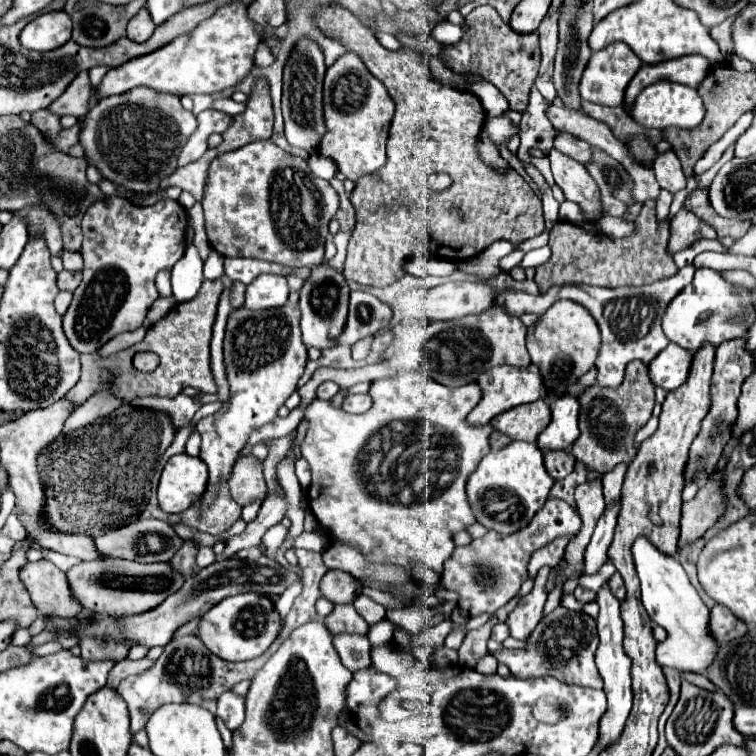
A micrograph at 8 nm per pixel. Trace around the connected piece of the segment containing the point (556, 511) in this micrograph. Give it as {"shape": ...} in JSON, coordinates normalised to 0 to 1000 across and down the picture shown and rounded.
{"shape":[[[728,657],[720,665],[717,676],[712,676],[712,681],[690,702],[683,702],[680,708],[659,708],[656,702],[646,702],[640,710],[627,713],[622,721],[603,724],[598,737],[590,742],[585,774],[608,787],[606,800],[622,813],[653,811],[661,803],[667,803],[696,769],[696,750],[704,731],[725,721],[738,708],[762,708],[767,702],[767,694],[770,689],[762,673],[757,673],[751,665],[741,660]]]}

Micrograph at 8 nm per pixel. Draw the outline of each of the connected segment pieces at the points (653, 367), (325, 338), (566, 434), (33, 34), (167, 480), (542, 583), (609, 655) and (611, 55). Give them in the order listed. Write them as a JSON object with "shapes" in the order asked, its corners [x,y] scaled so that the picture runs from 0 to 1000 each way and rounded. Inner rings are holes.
{"shapes":[[[[886,454],[860,480],[857,485],[860,504],[870,512],[878,512],[881,517],[892,517],[907,504],[913,480],[915,480],[915,467]]],[[[421,351],[413,356],[410,369],[402,374],[397,385],[397,411],[399,411],[397,433],[399,433],[399,451],[405,459],[418,459],[423,464],[444,459],[444,448],[447,443],[452,443],[458,433],[460,390],[463,382],[452,361],[444,361],[431,351]]],[[[743,522],[728,530],[730,557],[722,570],[712,578],[712,591],[717,597],[743,594],[749,597],[765,581],[765,544],[767,533],[759,522]]],[[[66,15],[50,20],[29,38],[26,57],[45,67],[66,67],[93,54],[93,44],[95,44],[93,20],[87,20],[87,15]]],[[[246,599],[225,604],[209,642],[212,673],[220,679],[246,676],[272,649],[272,639],[275,618],[267,607]]],[[[717,750],[706,766],[706,776],[704,782],[688,792],[688,798],[683,800],[683,806],[672,813],[672,829],[675,829],[675,840],[683,845],[696,845],[706,829],[712,827],[712,821],[717,819],[717,806],[722,798],[722,769],[728,761],[728,750]]],[[[802,771],[791,782],[791,800],[794,800],[794,811],[791,811],[788,821],[791,821],[794,853],[791,853],[791,861],[788,861],[788,880],[791,880],[791,888],[799,898],[799,917],[804,922],[804,940],[794,951],[796,991],[802,991],[807,983],[812,983],[820,975],[825,954],[828,954],[833,935],[836,935],[836,911],[833,911],[833,880],[836,880],[836,874],[823,858],[825,835],[823,835],[823,816],[820,816],[820,795],[807,784]]],[[[823,54],[807,57],[804,62],[783,70],[775,94],[767,104],[767,128],[780,136],[802,139],[802,142],[817,142],[825,136],[825,118],[833,110],[833,104],[844,97],[849,89],[849,81],[841,75],[841,70]]]]}

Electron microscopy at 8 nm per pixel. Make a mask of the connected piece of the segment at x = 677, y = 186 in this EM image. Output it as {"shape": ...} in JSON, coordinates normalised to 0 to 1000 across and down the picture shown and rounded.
{"shape":[[[892,200],[870,202],[868,216],[865,216],[865,229],[868,229],[873,247],[886,255],[894,255],[907,247],[907,234],[902,229],[902,218]]]}

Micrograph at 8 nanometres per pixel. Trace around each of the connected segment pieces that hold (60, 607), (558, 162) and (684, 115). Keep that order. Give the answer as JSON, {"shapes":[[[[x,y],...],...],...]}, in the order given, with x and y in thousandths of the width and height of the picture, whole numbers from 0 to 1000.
{"shapes":[[[[50,742],[37,745],[26,763],[56,816],[61,813],[82,813],[85,819],[98,819],[103,808],[108,808],[108,800],[103,792],[93,787],[87,758],[79,755],[66,742]]],[[[735,197],[728,200],[728,213],[730,213],[733,239],[743,250],[749,266],[765,269],[775,292],[794,290],[796,284],[794,253],[788,239],[775,226],[775,221]]],[[[873,107],[857,112],[841,131],[836,144],[836,157],[857,171],[881,171],[881,168],[899,168],[899,171],[915,171],[923,168],[931,157],[931,136],[921,118],[889,110],[889,107]]]]}

